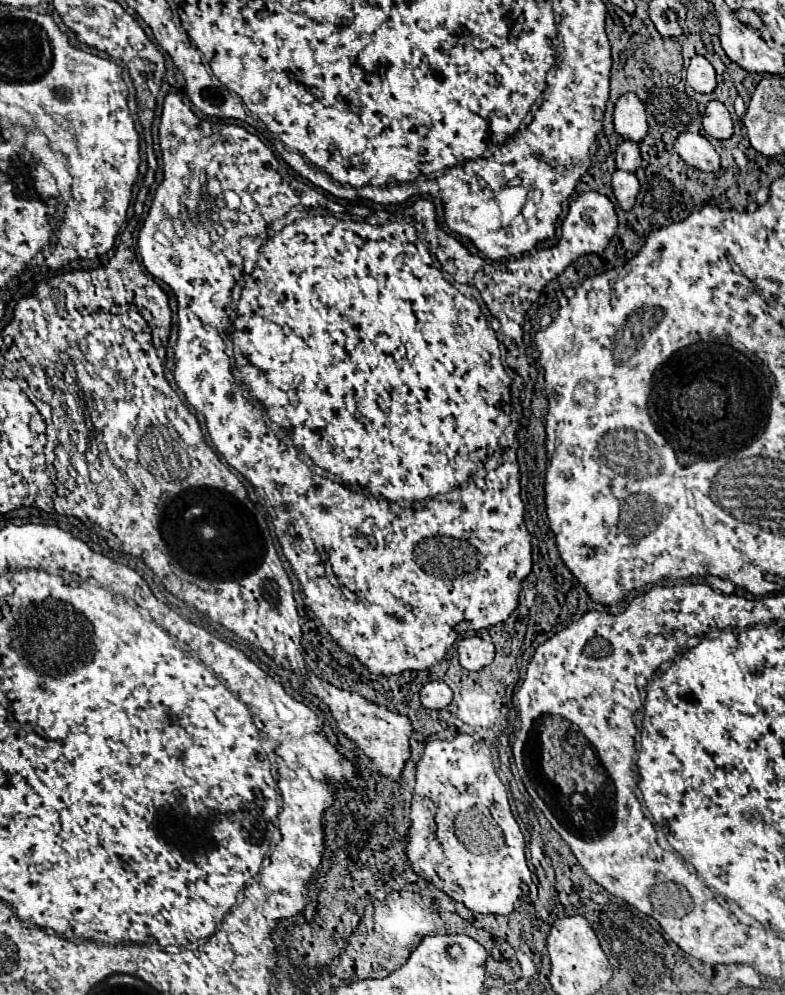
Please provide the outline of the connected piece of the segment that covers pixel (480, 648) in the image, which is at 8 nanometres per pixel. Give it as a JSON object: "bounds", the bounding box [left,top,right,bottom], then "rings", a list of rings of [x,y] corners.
{"bounds":[458,636,494,670],"rings":[[[480,636],[464,638],[458,642],[458,660],[466,670],[482,670],[494,660],[494,644]]]}

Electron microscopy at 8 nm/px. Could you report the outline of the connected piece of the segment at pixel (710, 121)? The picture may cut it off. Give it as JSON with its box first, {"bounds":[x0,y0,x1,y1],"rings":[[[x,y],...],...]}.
{"bounds":[702,100,734,140],"rings":[[[714,100],[706,106],[706,114],[702,116],[702,126],[704,126],[704,132],[712,138],[718,138],[718,140],[726,140],[734,134],[734,126],[732,126],[732,118],[730,118],[730,112],[728,108]]]}

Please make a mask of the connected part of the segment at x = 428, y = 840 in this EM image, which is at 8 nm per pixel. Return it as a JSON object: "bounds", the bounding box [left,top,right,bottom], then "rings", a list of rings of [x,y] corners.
{"bounds":[406,734,532,914],"rings":[[[468,734],[452,740],[430,740],[416,764],[416,788],[410,806],[406,858],[416,874],[478,914],[510,914],[522,896],[524,876],[532,876],[524,860],[525,840],[510,812],[508,790],[500,782],[486,744]]]}

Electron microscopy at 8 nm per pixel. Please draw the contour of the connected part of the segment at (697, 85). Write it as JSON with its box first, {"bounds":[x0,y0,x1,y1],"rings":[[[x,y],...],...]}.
{"bounds":[688,56,716,94],"rings":[[[694,56],[690,60],[688,84],[700,94],[710,94],[716,88],[716,72],[704,56]]]}

